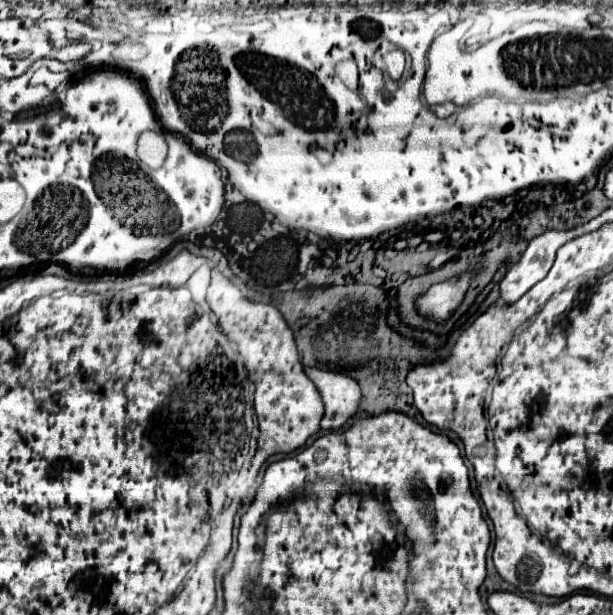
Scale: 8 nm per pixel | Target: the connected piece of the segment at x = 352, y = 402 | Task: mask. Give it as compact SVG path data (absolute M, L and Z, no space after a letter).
M305 367L309 379L317 385L321 391L321 399L325 403L325 415L321 421L321 429L325 431L337 431L341 429L359 409L361 405L361 387L359 383L337 371L329 369L317 369L317 367Z

